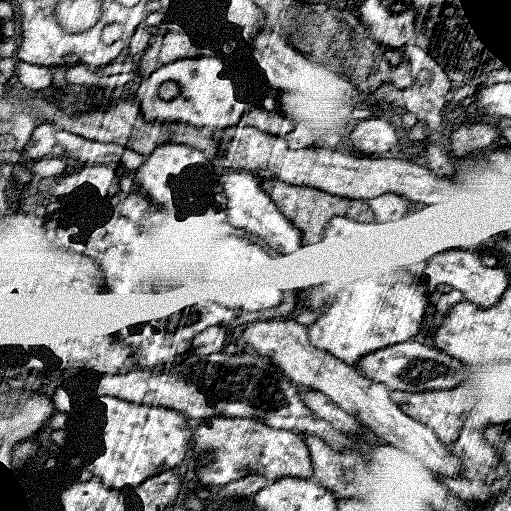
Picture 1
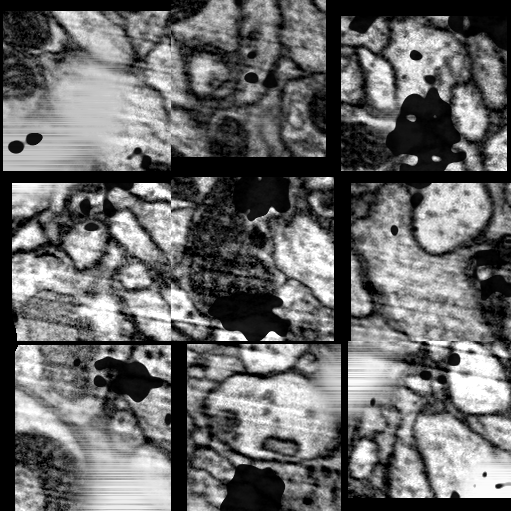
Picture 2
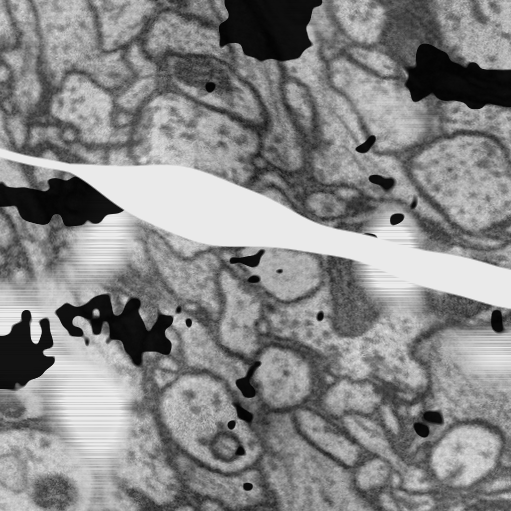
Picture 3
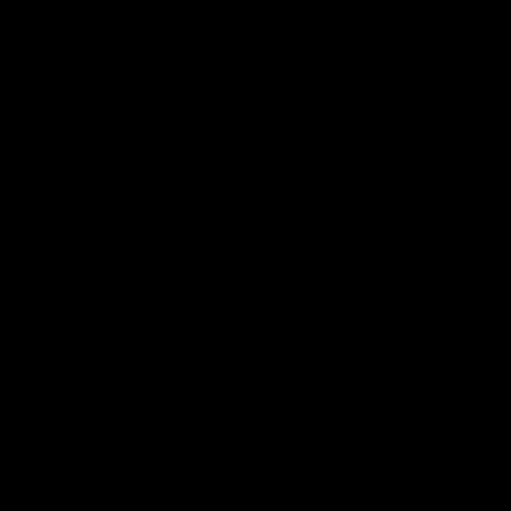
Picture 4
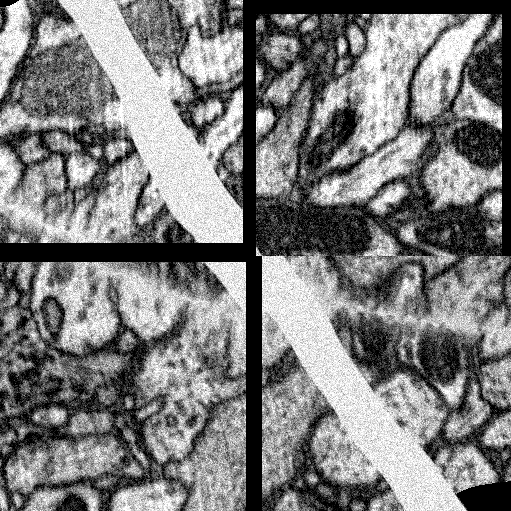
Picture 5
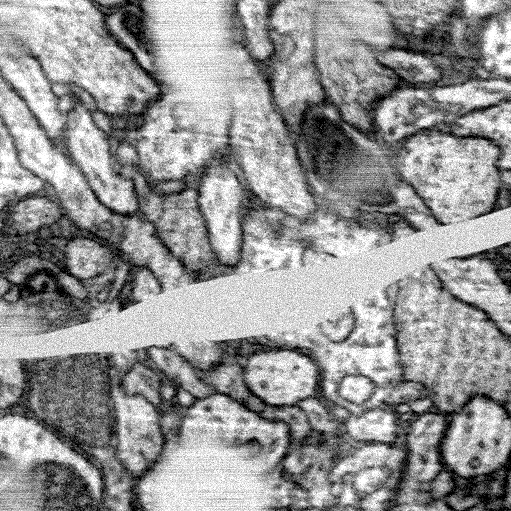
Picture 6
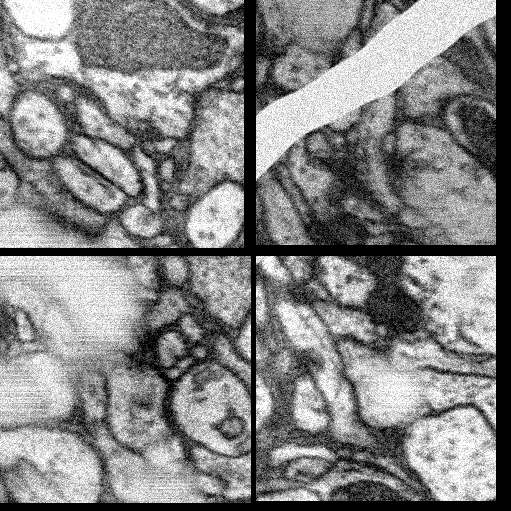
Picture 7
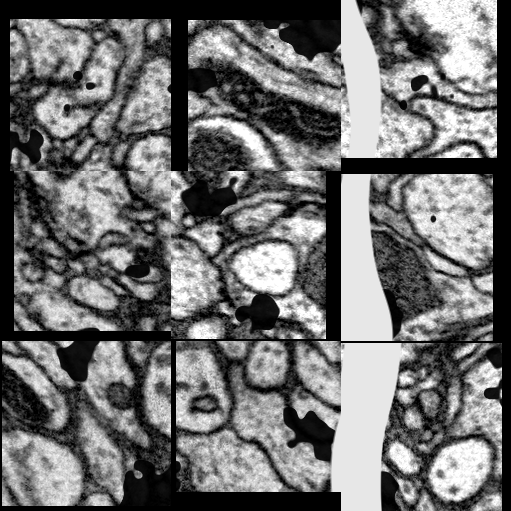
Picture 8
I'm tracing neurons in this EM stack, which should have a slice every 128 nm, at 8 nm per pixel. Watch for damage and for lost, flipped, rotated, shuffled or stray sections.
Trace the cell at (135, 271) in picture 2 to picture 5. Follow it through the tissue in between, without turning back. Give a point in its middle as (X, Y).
(204, 111)

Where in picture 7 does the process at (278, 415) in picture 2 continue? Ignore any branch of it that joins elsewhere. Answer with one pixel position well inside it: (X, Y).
(207, 396)

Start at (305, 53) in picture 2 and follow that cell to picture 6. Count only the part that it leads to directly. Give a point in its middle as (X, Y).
(350, 75)

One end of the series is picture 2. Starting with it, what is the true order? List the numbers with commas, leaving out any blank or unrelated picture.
2, 5, 6, 1, 3, 7, 8

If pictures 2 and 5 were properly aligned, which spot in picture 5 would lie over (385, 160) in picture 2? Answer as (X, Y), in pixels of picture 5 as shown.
(423, 359)

